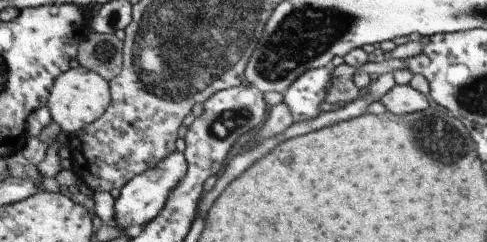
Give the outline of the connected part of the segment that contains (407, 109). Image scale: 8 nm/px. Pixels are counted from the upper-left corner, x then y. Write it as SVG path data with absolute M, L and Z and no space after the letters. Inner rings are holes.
M394 85L379 98L378 102L385 107L386 112L399 116L429 108L429 96L413 90L409 85Z

